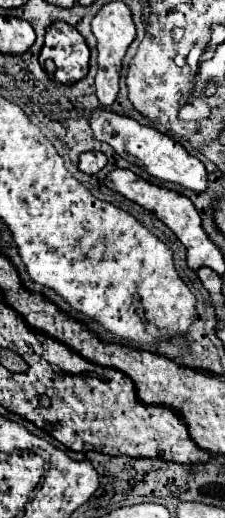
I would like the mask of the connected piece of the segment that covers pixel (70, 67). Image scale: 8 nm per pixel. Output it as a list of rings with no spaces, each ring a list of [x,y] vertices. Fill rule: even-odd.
[[[54,21],[46,29],[46,41],[40,51],[40,65],[54,61],[54,71],[50,73],[58,83],[76,83],[88,73],[90,51],[84,37],[68,23]]]

